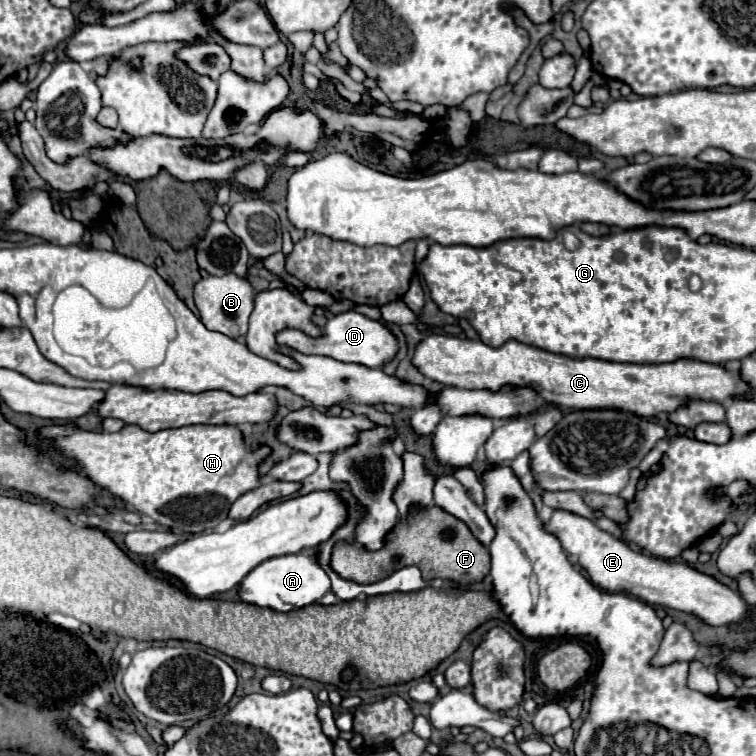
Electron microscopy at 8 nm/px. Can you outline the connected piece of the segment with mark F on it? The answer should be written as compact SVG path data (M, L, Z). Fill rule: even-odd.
M432 507L428 511L420 511L408 521L400 521L394 533L390 533L384 549L370 553L358 543L336 543L332 553L332 569L344 579L356 583L376 583L390 577L396 569L406 565L418 565L424 577L428 579L448 579L458 583L480 583L490 571L490 553L488 547L482 545L464 521L446 513L440 507Z

